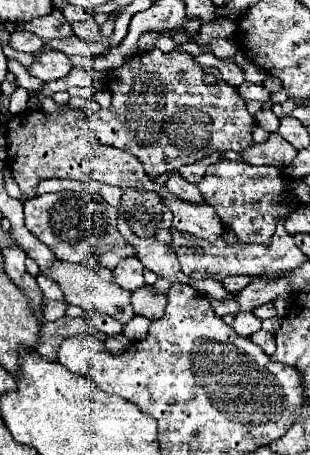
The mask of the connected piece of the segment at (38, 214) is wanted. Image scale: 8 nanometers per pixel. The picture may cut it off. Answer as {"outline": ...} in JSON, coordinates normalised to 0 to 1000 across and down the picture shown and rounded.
{"outline":[[[194,420],[161,429],[123,429],[77,442],[77,490],[103,516],[148,534],[174,560],[226,578],[323,578],[368,591],[387,569],[432,560],[432,547],[394,525],[374,503],[381,464],[310,429]]]}

